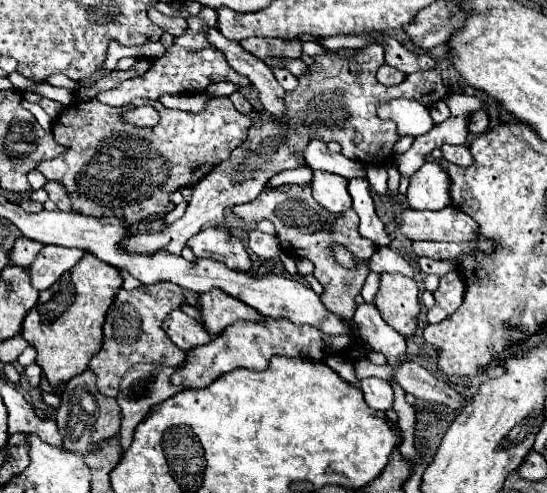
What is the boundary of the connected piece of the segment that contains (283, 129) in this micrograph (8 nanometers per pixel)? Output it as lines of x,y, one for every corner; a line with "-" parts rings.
368,45
362,51
326,51
326,55
316,57
316,63
310,65
310,71
298,77
300,85
294,91
288,91
286,101
286,121
278,121
262,111
262,119
252,125
248,139
232,151
232,155
214,167
198,185
194,185
192,201
186,213
168,225
160,233
138,233
126,239
126,249
130,251
158,251
166,249
174,255
180,255
186,241
204,227
227,227
224,211
236,203
248,203
258,197
266,181
284,169
296,169
304,163
304,149
310,139
338,141
342,145
342,155
366,165
388,163
392,161
392,149
398,141
396,123
390,119
378,117
378,105
392,99
408,97
416,99
422,105
430,107
440,101
448,89
440,71
422,71
410,73
400,85
386,87
378,83
376,71
384,65
384,47

